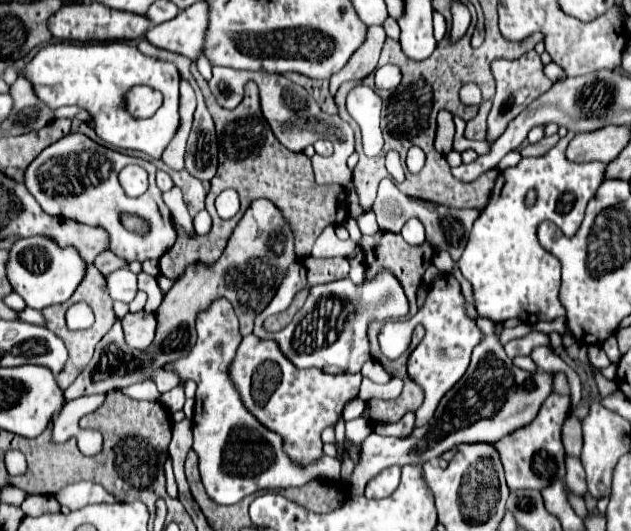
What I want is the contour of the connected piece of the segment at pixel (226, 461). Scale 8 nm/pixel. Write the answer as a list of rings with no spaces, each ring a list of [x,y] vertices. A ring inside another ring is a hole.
[[[219,298],[197,316],[197,344],[191,348],[187,358],[165,366],[165,370],[175,370],[183,380],[197,382],[193,450],[199,456],[199,472],[207,496],[217,504],[233,504],[265,488],[275,490],[303,486],[319,474],[325,478],[339,478],[341,464],[329,456],[323,456],[307,468],[293,464],[283,452],[281,436],[261,426],[247,412],[239,392],[233,388],[233,382],[227,376],[227,366],[233,360],[239,342],[241,334],[233,306],[225,298]]]

